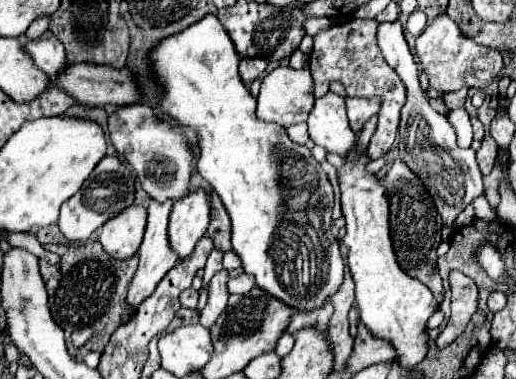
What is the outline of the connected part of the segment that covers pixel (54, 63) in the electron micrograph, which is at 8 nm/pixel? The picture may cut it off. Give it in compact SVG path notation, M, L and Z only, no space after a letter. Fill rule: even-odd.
M50 36L50 38L38 38L38 40L30 40L24 44L28 54L32 56L32 60L36 62L36 66L40 70L44 70L50 78L56 78L62 70L66 70L68 60L66 60L66 50L62 46L62 42L58 42L58 38Z

